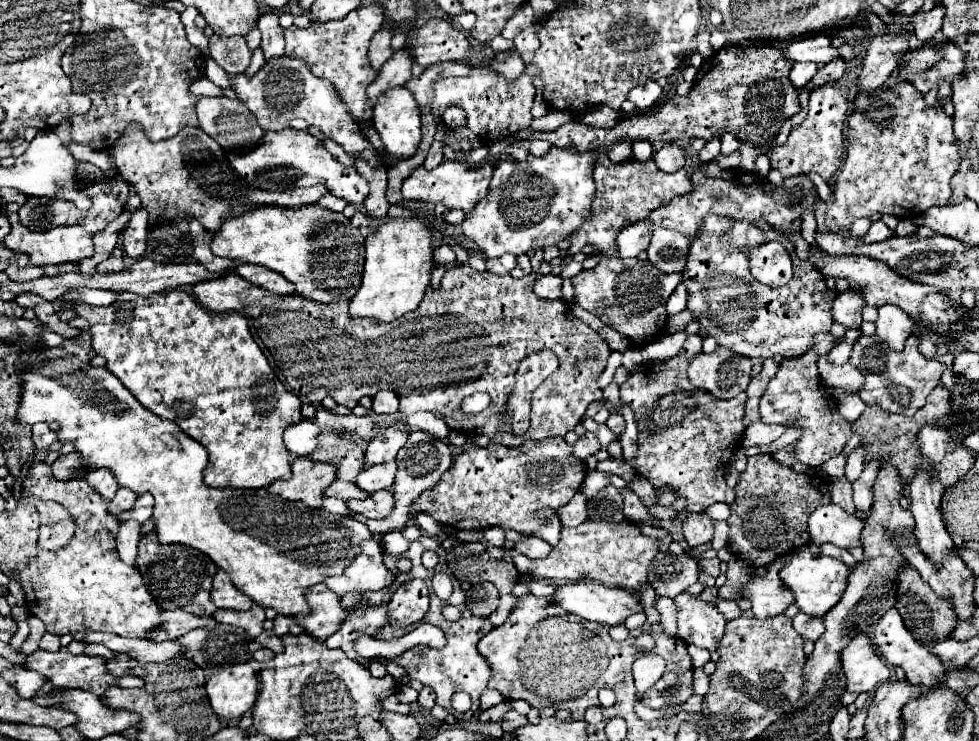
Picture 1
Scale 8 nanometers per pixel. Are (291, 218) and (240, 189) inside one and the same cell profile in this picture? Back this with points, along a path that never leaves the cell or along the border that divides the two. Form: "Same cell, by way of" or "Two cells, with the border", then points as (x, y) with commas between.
Two cells, with the border (214, 232), (219, 231), (221, 225), (227, 219), (241, 218), (241, 215), (256, 208), (264, 206), (301, 208), (310, 204), (316, 204)

